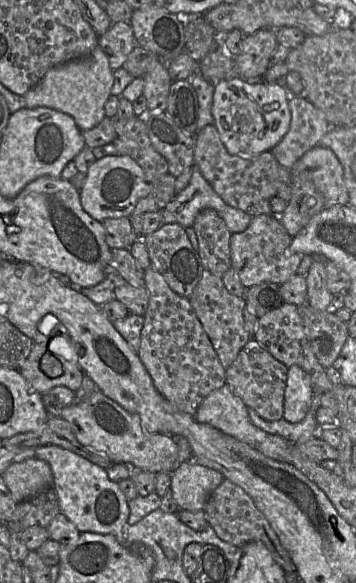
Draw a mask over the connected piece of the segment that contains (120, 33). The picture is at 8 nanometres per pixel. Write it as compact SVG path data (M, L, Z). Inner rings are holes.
M116 22L101 36L98 45L106 54L113 70L123 67L129 54L138 45L129 23Z

